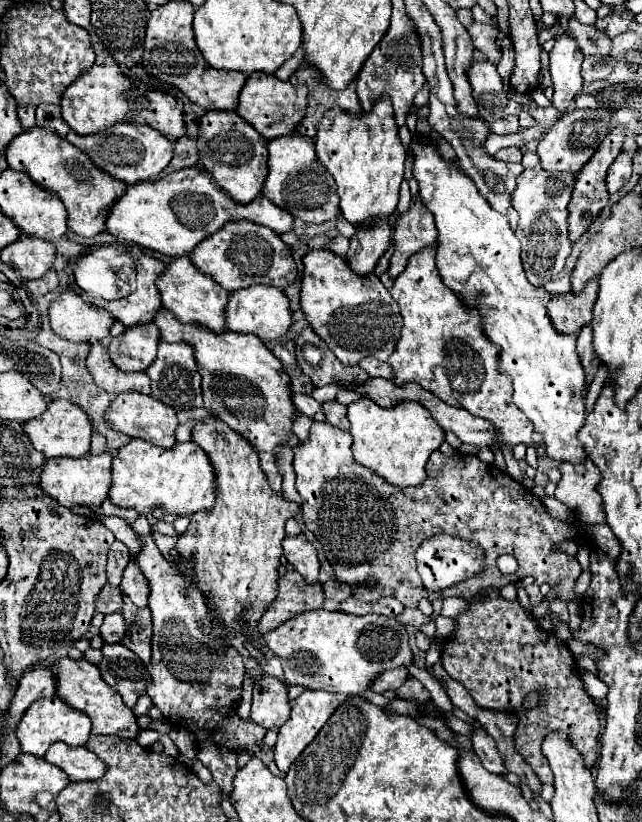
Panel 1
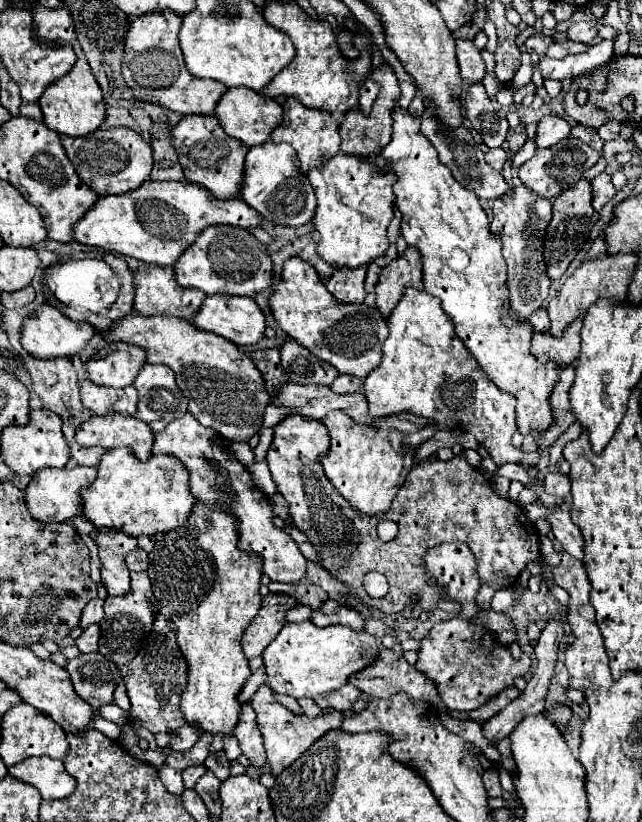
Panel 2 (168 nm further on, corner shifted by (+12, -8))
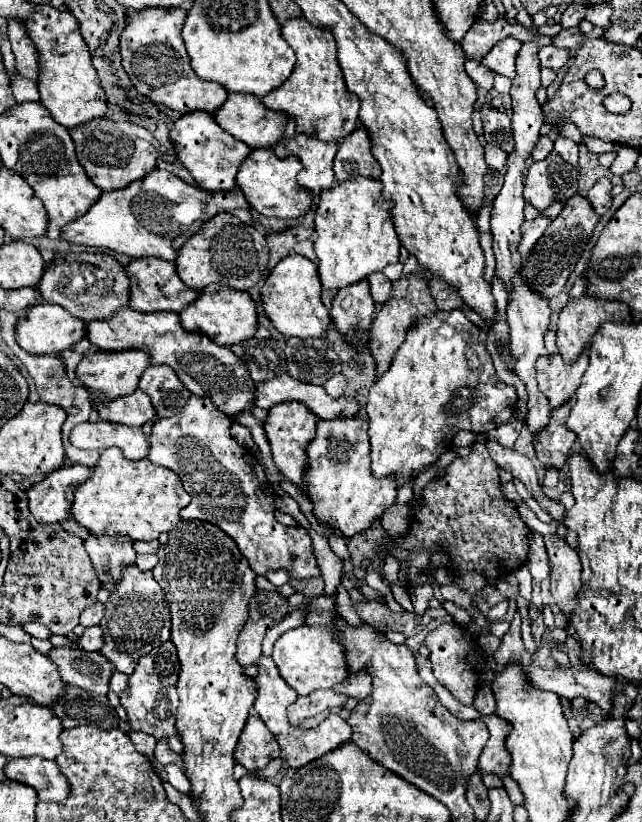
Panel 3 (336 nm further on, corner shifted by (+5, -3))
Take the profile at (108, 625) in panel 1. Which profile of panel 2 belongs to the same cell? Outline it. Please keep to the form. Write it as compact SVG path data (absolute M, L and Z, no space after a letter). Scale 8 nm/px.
M89 625L87 629L83 629L81 637L75 641L77 649L81 653L93 653L99 647L99 625Z

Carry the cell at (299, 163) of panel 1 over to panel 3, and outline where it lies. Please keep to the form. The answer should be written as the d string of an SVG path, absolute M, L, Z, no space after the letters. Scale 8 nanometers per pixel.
M252 150L250 156L242 162L236 180L250 206L256 208L262 216L298 218L304 216L314 202L308 190L300 190L300 184L296 180L298 170L300 170L298 158L276 158L274 150Z

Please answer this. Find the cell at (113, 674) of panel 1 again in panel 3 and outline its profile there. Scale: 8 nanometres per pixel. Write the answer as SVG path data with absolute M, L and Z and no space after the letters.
M54 648L48 656L60 668L66 684L96 694L108 694L108 684L116 668L104 654L80 648Z

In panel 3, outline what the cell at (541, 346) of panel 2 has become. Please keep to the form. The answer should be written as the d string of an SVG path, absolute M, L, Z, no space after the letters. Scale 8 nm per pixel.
M588 350L580 354L580 358L568 366L560 354L538 358L538 388L548 396L552 408L562 406L564 402L574 398L576 388L580 386L580 378L588 368Z

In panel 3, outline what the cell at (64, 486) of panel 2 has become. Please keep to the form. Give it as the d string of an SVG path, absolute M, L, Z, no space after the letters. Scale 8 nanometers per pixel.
M70 464L56 468L44 480L34 484L28 490L30 512L36 516L38 522L62 522L68 520L72 514L72 498L76 486L80 486L92 468L84 464Z

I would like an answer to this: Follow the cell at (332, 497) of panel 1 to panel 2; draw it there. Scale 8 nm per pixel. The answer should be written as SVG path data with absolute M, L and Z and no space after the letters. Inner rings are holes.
M287 415L281 423L277 423L273 427L273 443L267 451L267 465L271 469L273 481L279 487L279 493L287 499L289 503L289 513L293 517L293 523L299 531L303 531L309 541L315 545L317 553L323 559L323 567L341 583L349 585L351 589L357 591L357 595L361 597L363 603L367 603L369 607L381 611L381 613L399 613L407 607L413 607L411 603L411 595L419 595L421 601L419 605L423 609L433 609L439 607L447 613L459 613L461 611L461 603L453 601L453 599L433 599L433 593L425 593L425 565L423 565L423 555L427 549L439 545L439 543L451 543L451 541L461 541L467 543L469 549L475 555L477 561L477 571L479 571L479 593L475 597L475 603L479 609L489 611L491 609L491 599L495 595L497 589L505 589L511 587L519 573L527 569L527 563L537 561L539 559L539 535L535 525L525 519L519 511L519 507L509 501L503 499L499 495L495 495L491 491L491 483L485 475L481 475L473 465L469 465L469 461L465 459L463 453L455 455L449 461L441 461L441 459L425 459L421 461L417 467L413 467L409 471L409 479L401 485L401 489L397 491L397 497L391 503L391 509L385 515L377 515L373 519L361 519L357 515L357 511L353 511L353 507L349 507L349 503L345 503L345 499L341 499L341 495L337 495L337 491L333 491L333 485L329 483L329 479L325 479L325 471L321 471L321 463L317 463L317 455L321 455L321 451L329 449L329 435L327 429L323 427L321 421L313 421L313 419L305 419L301 415ZM381 519L389 519L395 521L399 525L399 533L393 541L379 541L377 537L377 523ZM369 571L379 571L387 577L389 581L389 593L381 599L373 599L367 595L367 591L363 589L363 577Z

